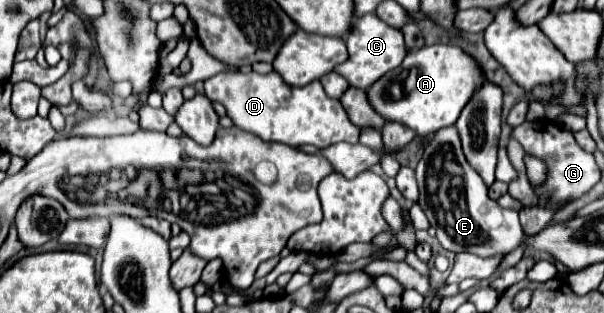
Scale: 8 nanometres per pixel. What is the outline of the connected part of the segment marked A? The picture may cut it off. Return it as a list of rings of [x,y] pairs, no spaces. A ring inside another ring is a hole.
[[[431,45],[407,53],[397,69],[385,73],[373,83],[373,87],[365,89],[365,93],[371,107],[385,121],[401,123],[417,135],[431,135],[433,131],[457,121],[479,79],[477,61],[459,45]]]

